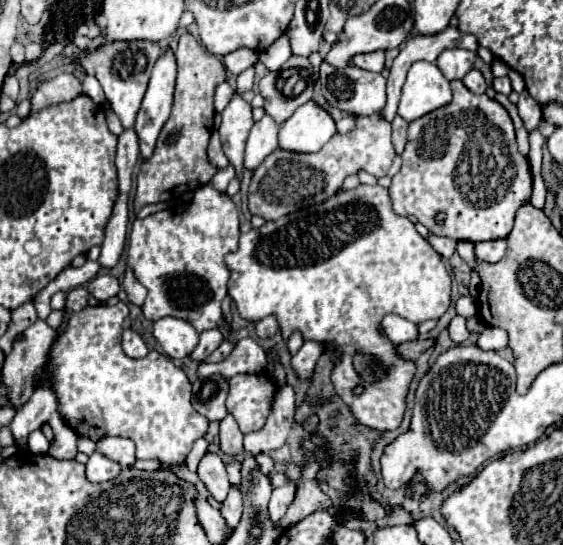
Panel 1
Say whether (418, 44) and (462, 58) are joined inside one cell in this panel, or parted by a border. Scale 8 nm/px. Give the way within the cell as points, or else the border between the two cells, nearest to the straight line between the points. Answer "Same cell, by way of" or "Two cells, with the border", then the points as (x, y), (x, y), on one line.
Two cells, with the border (436, 62), (438, 60), (438, 57), (440, 56), (440, 53), (443, 53), (446, 49), (462, 48), (476, 52)

